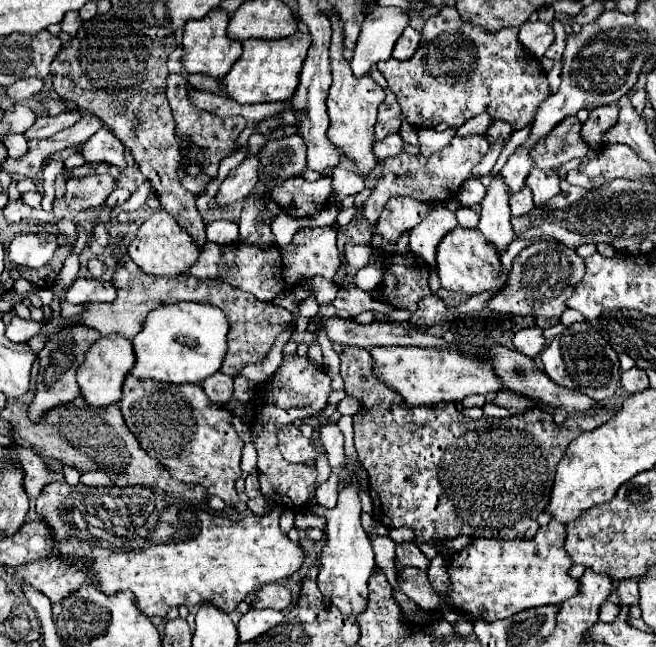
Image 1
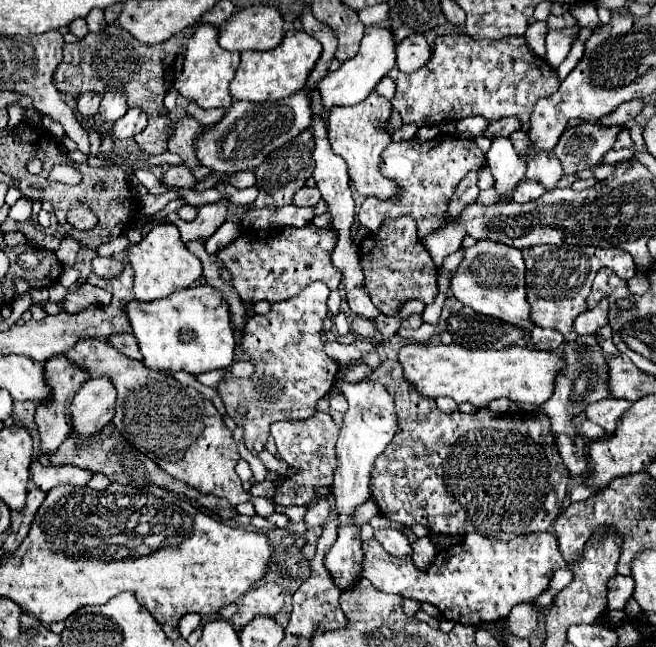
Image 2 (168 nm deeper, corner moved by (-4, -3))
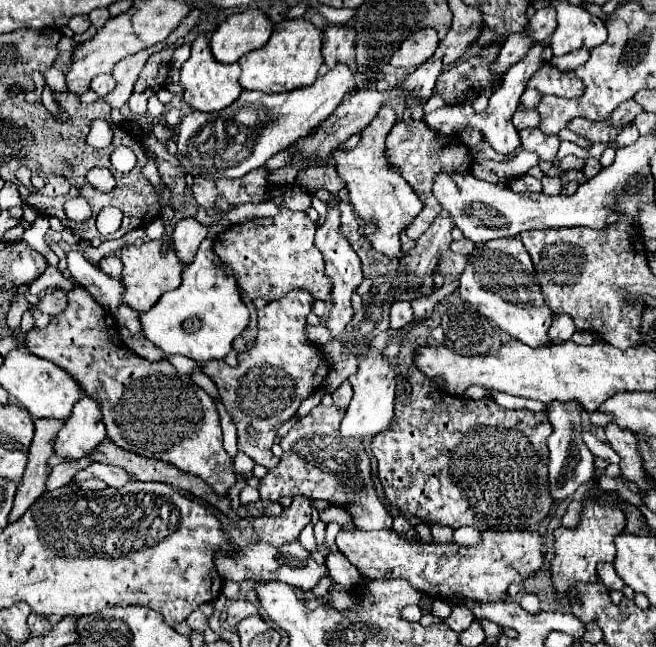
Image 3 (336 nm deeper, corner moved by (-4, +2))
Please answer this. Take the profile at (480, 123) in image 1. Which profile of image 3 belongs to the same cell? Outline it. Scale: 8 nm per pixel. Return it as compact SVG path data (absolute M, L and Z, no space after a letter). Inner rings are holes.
M536 108L534 110L518 110L514 114L514 126L518 132L524 128L534 128L538 124L540 124L540 114Z

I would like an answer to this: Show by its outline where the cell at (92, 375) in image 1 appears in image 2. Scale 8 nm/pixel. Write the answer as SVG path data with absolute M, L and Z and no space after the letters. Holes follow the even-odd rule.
M108 377L88 379L80 387L80 393L76 393L70 409L74 431L84 439L84 445L88 437L112 421L116 411L116 389L112 387L112 381Z

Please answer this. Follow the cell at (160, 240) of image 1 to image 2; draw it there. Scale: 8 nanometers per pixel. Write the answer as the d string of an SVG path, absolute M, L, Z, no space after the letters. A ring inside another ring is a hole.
M170 221L154 225L140 243L132 245L128 249L128 261L134 267L134 293L138 301L154 301L160 297L168 297L174 291L190 287L202 275L200 259L186 249L180 239L178 227Z

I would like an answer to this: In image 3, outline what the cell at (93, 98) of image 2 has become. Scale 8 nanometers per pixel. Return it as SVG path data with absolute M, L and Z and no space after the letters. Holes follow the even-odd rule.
M98 74L98 76L92 80L92 84L90 84L90 88L92 88L100 98L104 98L106 94L110 94L110 92L114 90L114 86L116 86L116 80L114 80L112 74Z

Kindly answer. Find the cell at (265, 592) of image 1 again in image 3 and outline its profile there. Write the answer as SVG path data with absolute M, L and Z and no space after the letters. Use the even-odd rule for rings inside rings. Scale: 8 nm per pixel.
M234 600L226 606L226 622L232 628L236 628L242 618L248 618L248 616L254 616L254 614L258 614L258 610L248 600Z

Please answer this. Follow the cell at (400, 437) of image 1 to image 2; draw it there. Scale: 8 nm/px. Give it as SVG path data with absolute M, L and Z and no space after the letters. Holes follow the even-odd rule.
M398 361L380 363L364 381L380 383L394 397L398 415L398 433L384 453L376 457L372 471L372 495L382 517L402 523L404 527L424 525L436 535L480 533L490 539L512 539L552 527L560 515L572 475L568 475L564 463L560 463L560 453L556 451L556 441L544 415L526 411L492 415L488 409L478 409L472 415L460 411L446 415L438 411L432 399L418 395L416 389L406 383Z

